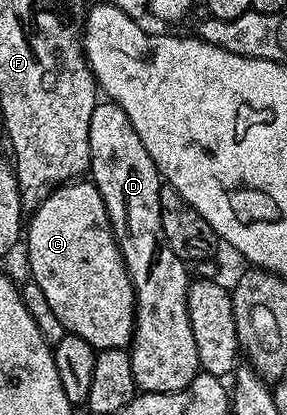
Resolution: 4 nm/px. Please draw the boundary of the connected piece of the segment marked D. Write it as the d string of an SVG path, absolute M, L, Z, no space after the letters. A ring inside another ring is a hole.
M101 100L94 107L90 115L88 135L92 152L90 180L104 201L108 224L118 242L124 268L128 270L132 291L136 294L134 332L130 342L130 364L136 388L145 393L178 391L183 385L189 385L197 373L201 372L201 368L188 314L189 266L172 254L160 235L160 172L156 170L154 159L150 159L146 147L142 147L142 139L138 139L138 131L134 131L130 119L126 119L126 113L111 101Z

